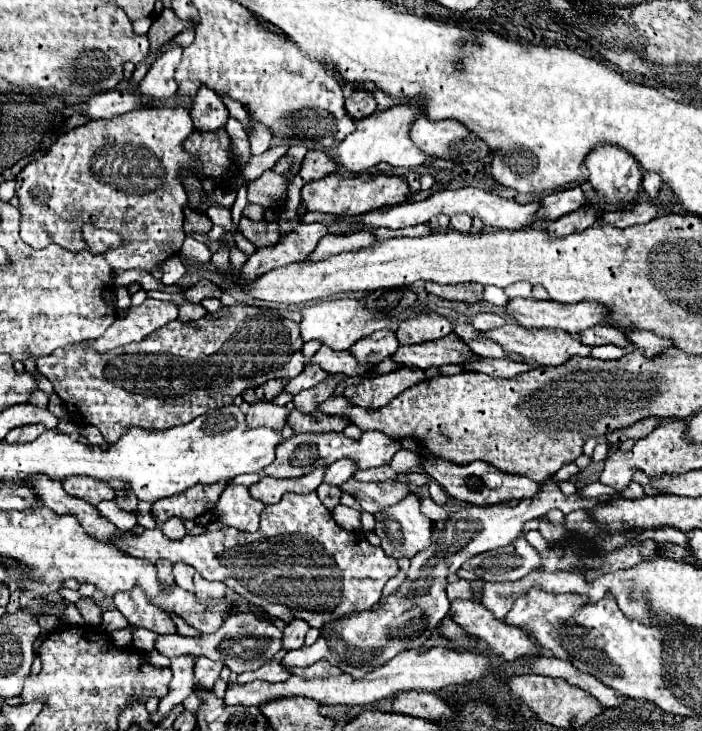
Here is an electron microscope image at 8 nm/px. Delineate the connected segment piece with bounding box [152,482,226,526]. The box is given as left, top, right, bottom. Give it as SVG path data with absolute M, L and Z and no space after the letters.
M198 484L196 488L190 488L188 492L182 492L180 496L170 496L168 500L158 500L152 504L152 518L158 526L162 526L170 518L180 520L194 520L196 516L208 512L212 504L220 498L220 492L226 488L224 484Z

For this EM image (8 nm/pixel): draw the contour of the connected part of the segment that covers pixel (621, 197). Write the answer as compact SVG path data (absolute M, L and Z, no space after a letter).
M602 144L590 152L586 166L590 170L588 182L608 204L628 206L638 200L642 172L626 150L614 144Z

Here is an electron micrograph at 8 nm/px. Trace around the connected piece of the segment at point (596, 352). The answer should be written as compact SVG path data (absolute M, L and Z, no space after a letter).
M612 344L594 346L592 352L590 352L590 356L594 356L594 358L602 358L602 360L614 360L614 358L624 356L624 354L626 354L626 352L624 352L622 348L616 348L616 346Z

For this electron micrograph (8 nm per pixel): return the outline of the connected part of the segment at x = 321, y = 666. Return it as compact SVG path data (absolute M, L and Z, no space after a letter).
M320 660L320 662L316 662L312 666L306 666L306 668L292 668L292 672L298 674L298 676L304 676L304 678L326 678L326 676L342 674L340 668L328 664L326 660Z

